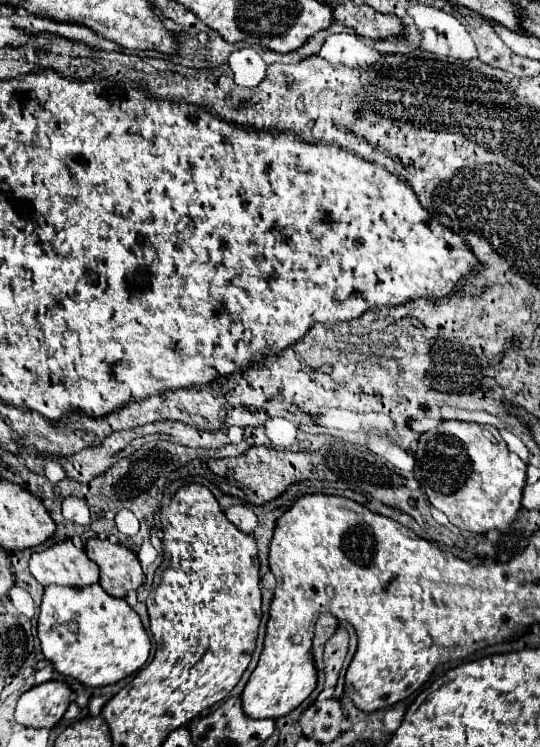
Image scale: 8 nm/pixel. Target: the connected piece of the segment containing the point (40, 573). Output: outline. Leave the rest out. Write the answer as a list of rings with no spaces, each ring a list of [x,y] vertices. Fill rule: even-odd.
[[[70,539],[40,553],[32,553],[30,573],[44,587],[52,583],[66,587],[88,587],[100,581],[98,565],[88,559],[84,549],[74,547]]]

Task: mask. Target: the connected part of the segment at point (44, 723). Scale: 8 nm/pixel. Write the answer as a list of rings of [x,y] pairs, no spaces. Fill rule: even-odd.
[[[46,681],[22,693],[16,705],[16,721],[24,727],[52,729],[70,705],[70,687],[64,681]]]

